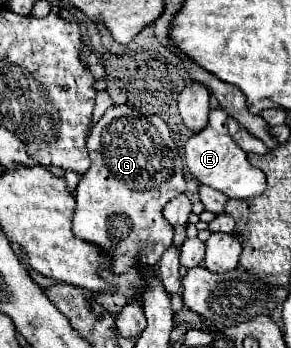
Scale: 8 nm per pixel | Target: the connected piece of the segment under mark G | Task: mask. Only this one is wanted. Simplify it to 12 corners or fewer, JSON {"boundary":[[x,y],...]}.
{"boundary":[[111,106],[87,138],[75,236],[155,266],[185,192],[169,126]]}

